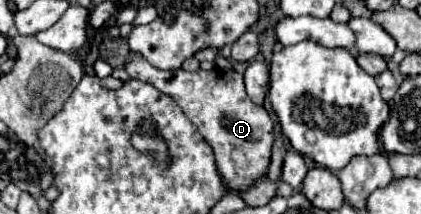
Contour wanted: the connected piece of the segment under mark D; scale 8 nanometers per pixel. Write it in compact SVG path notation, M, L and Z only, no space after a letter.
M136 53L130 55L126 73L132 79L150 83L160 93L172 97L180 105L184 115L198 127L200 135L212 147L220 179L228 191L244 193L260 177L266 175L274 143L274 123L264 107L258 107L248 99L240 73L222 73L218 69L202 69L196 73L188 73L184 69L162 71L152 67L148 61L144 61L144 57Z

